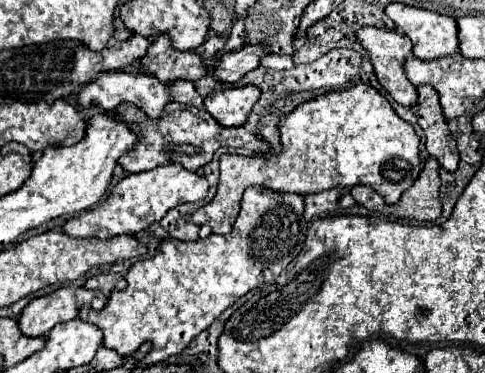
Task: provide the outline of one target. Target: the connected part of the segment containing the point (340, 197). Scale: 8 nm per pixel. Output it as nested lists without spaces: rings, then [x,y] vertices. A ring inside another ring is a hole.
[[[333,187],[327,191],[311,193],[305,197],[305,219],[313,217],[327,217],[327,215],[337,215],[343,209],[351,207],[355,203],[351,189],[347,187]]]

